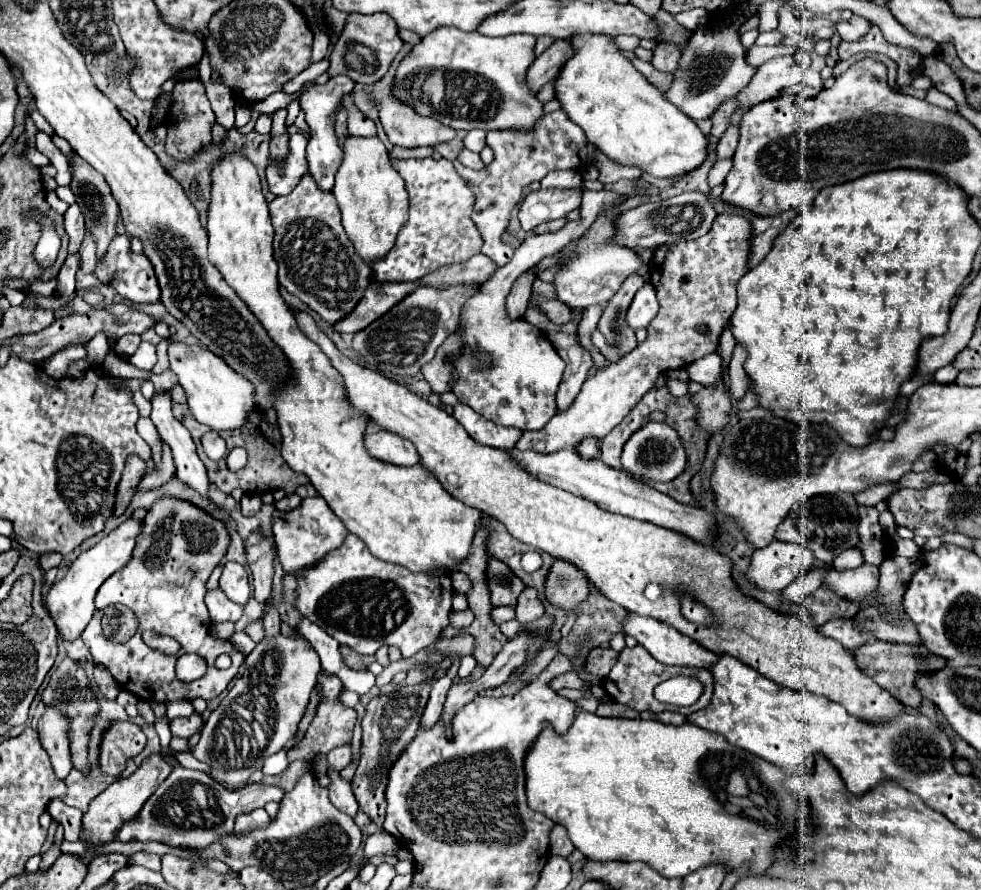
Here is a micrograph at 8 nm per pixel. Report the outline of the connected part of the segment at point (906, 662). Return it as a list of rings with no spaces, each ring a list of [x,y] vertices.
[[[875,640],[873,644],[861,646],[861,650],[855,650],[853,654],[857,658],[857,664],[861,664],[861,670],[865,670],[865,674],[873,676],[873,680],[879,686],[889,690],[899,702],[903,702],[911,710],[917,710],[921,706],[921,700],[917,700],[917,694],[915,692],[911,694],[911,680],[917,676],[917,670],[921,670],[921,668],[945,668],[947,666],[947,660],[943,656],[931,654],[925,648],[925,644],[911,646],[911,644]]]

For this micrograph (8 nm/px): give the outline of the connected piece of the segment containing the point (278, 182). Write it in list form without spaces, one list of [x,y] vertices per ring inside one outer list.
[[[295,132],[289,136],[287,156],[279,162],[271,160],[267,164],[267,182],[269,190],[275,196],[289,194],[289,190],[293,190],[293,184],[297,184],[297,178],[301,178],[301,174],[307,170],[305,148],[307,148],[307,138]]]

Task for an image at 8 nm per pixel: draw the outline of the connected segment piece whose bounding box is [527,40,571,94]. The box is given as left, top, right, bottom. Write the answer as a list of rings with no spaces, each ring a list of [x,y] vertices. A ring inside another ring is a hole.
[[[555,40],[531,66],[527,72],[527,86],[533,94],[537,94],[549,80],[553,80],[561,68],[561,64],[565,64],[565,60],[569,58],[571,50],[569,44],[565,40]]]

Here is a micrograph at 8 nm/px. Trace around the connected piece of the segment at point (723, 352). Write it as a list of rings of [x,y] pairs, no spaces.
[[[729,322],[729,324],[725,326],[725,332],[721,334],[719,348],[717,348],[717,354],[723,358],[723,364],[729,362],[731,352],[733,352],[733,346],[735,346],[735,338],[733,338],[733,332],[731,332],[731,322]]]

